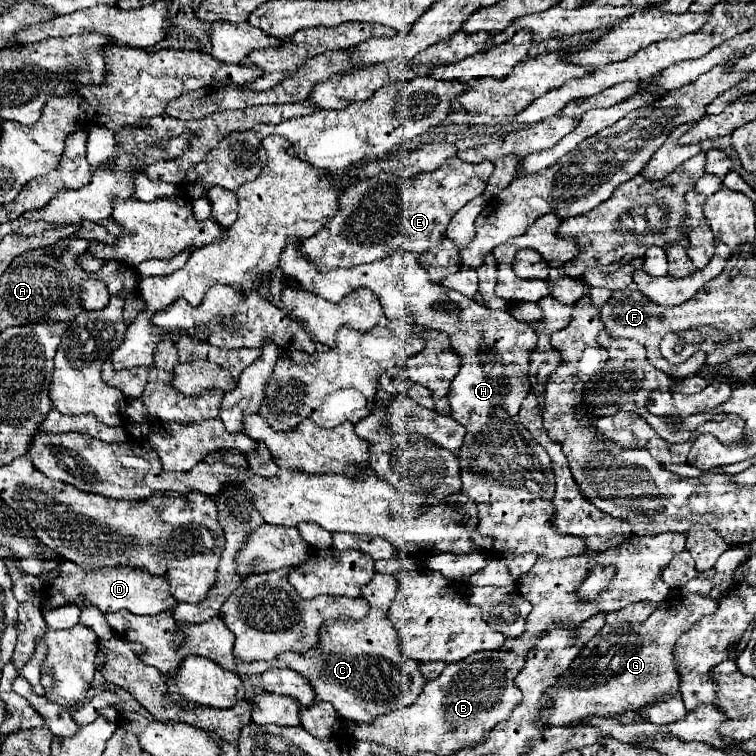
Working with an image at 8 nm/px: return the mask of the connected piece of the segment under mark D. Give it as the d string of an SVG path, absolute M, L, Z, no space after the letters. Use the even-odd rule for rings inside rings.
M63 562L59 580L55 580L55 588L49 588L43 600L43 610L55 610L67 604L75 604L77 598L83 598L85 606L95 606L99 612L119 612L129 610L131 614L159 614L177 604L177 600L169 592L169 582L163 576L149 576L143 570L131 568L103 568L103 570L83 570L73 562Z

